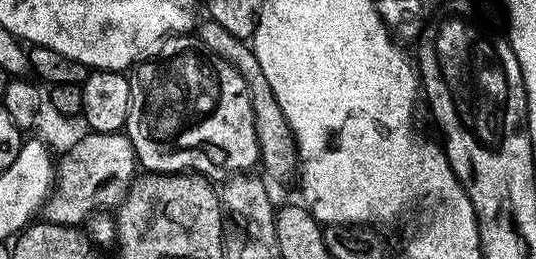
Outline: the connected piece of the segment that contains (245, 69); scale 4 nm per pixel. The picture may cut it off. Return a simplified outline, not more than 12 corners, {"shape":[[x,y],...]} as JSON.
{"shape":[[202,21],[199,41],[248,86],[261,168],[279,182],[297,143],[252,47]]}

